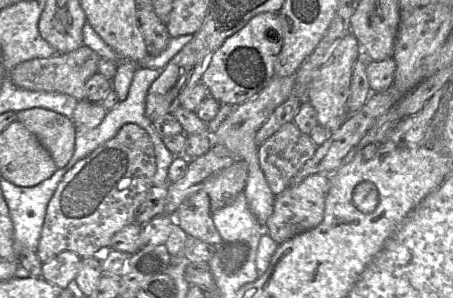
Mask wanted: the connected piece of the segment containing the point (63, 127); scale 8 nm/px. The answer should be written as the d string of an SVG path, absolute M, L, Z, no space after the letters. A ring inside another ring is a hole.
M35 107L16 113L16 121L33 133L49 152L58 169L70 161L75 149L75 123L55 111Z

